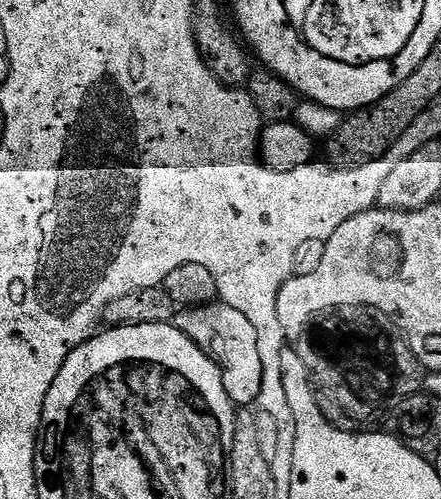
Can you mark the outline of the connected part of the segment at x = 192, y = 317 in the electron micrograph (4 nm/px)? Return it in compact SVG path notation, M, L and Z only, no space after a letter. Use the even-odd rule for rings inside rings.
M215 300L204 306L182 308L175 313L173 326L192 340L218 366L224 380L224 392L238 408L250 408L260 396L260 347L256 344L256 328L241 312L227 302Z

